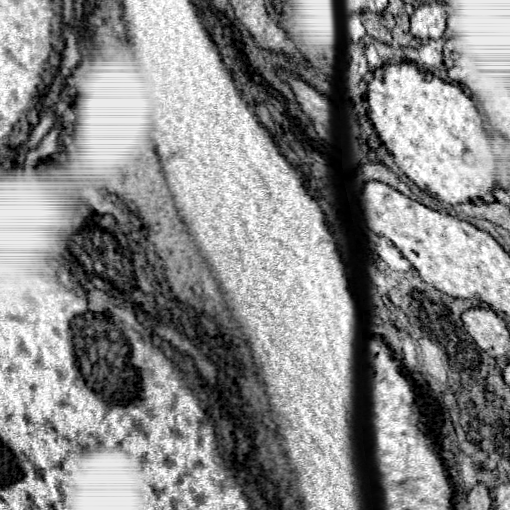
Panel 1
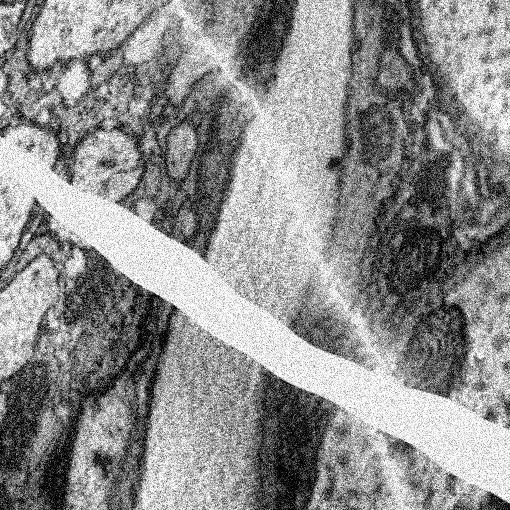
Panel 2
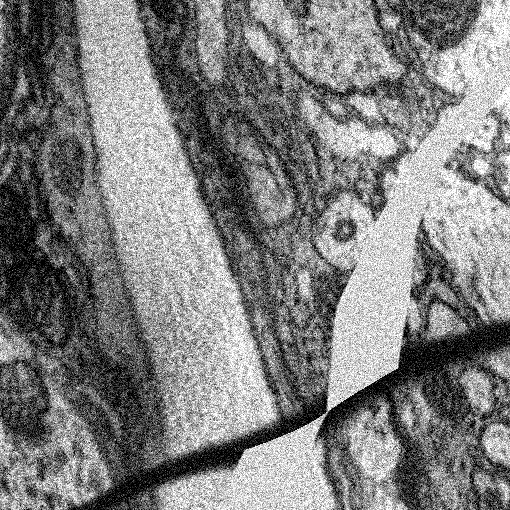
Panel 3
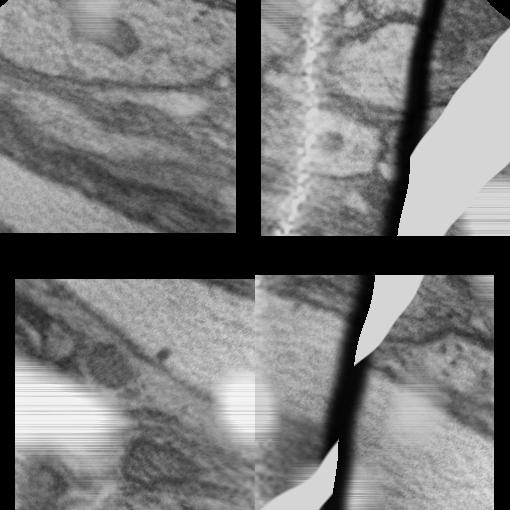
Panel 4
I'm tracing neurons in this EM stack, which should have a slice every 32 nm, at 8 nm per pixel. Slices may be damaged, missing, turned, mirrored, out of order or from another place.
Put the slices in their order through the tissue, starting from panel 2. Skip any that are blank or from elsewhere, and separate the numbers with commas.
2, 4, 1, 3

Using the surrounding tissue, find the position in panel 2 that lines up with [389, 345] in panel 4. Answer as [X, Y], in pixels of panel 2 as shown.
[132, 371]

